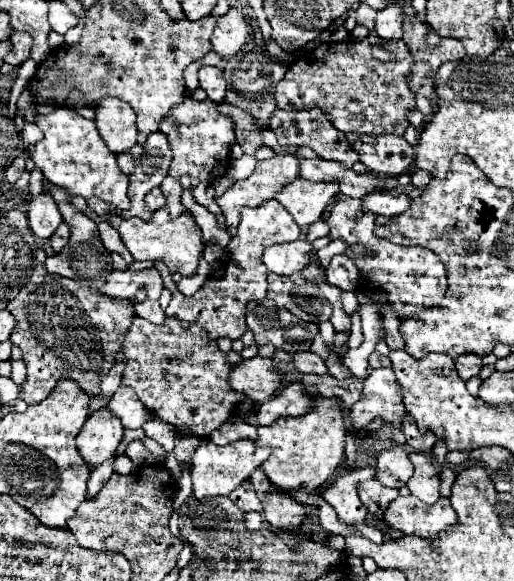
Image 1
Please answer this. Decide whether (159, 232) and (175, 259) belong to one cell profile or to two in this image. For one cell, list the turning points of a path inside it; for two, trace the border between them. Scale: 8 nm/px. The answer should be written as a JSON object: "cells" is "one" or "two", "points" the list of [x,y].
{"cells":"one","points":[[173,244]]}

